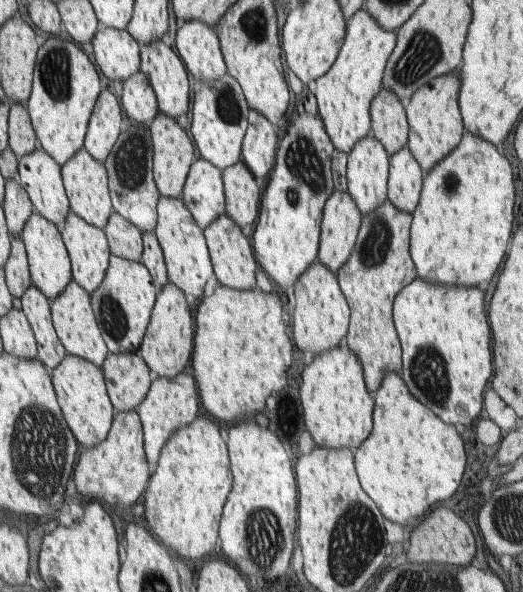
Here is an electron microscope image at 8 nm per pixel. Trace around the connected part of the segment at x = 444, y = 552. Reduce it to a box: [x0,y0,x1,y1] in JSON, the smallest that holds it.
[405,507,476,566]

